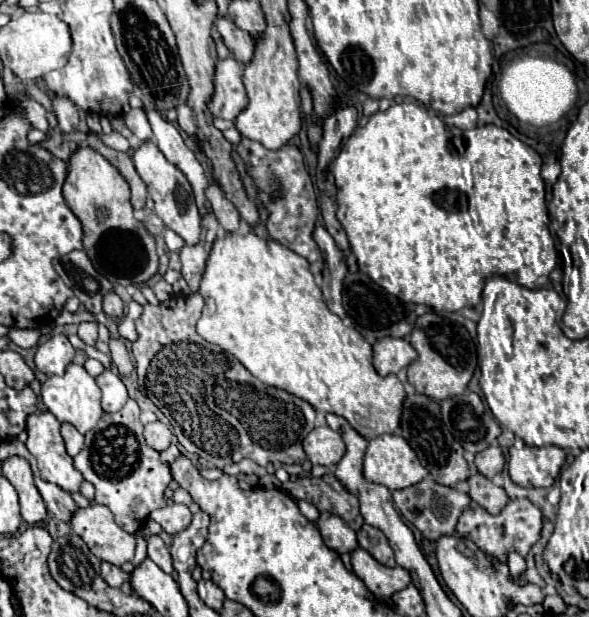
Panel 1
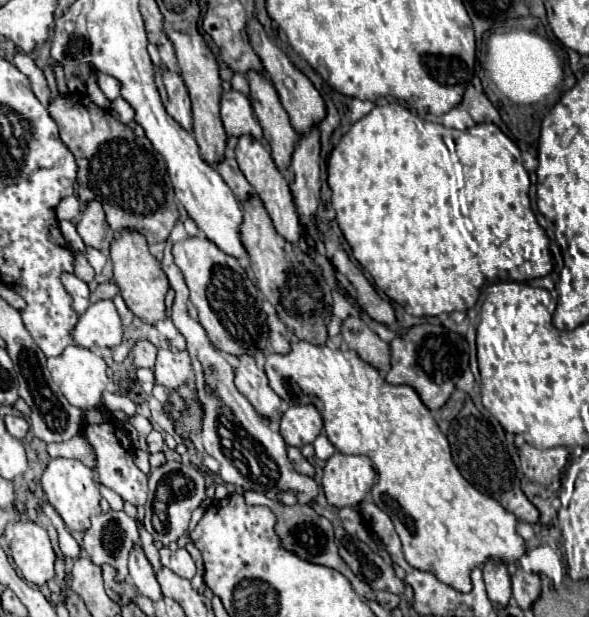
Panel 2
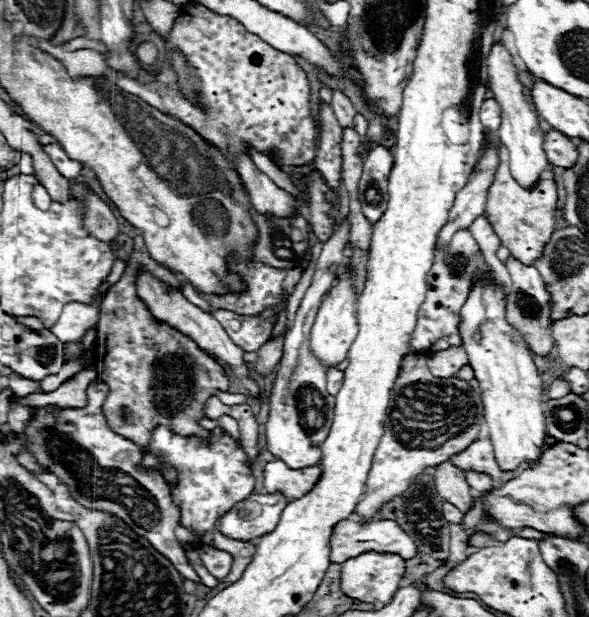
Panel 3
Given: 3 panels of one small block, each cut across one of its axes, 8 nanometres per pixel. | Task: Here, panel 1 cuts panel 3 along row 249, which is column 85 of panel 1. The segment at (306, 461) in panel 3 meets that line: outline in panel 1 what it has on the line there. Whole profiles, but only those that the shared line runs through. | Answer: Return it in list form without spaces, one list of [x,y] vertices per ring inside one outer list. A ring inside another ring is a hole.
[[[82,322],[78,326],[78,336],[84,344],[94,346],[98,340],[98,322]]]

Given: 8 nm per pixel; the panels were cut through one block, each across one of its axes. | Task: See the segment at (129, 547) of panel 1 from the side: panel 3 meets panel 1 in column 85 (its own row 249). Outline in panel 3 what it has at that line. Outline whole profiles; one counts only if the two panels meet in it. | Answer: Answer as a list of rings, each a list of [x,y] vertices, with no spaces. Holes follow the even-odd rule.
[[[492,134],[484,136],[484,144],[492,144],[498,150],[498,168],[492,180],[492,186],[488,188],[488,202],[484,206],[484,216],[486,220],[494,226],[502,246],[510,250],[514,258],[518,258],[524,264],[532,264],[536,258],[542,256],[544,244],[550,240],[554,232],[554,212],[556,212],[556,184],[550,178],[540,178],[538,184],[532,190],[526,190],[520,186],[510,170],[508,170],[508,150],[504,144],[492,138]]]

